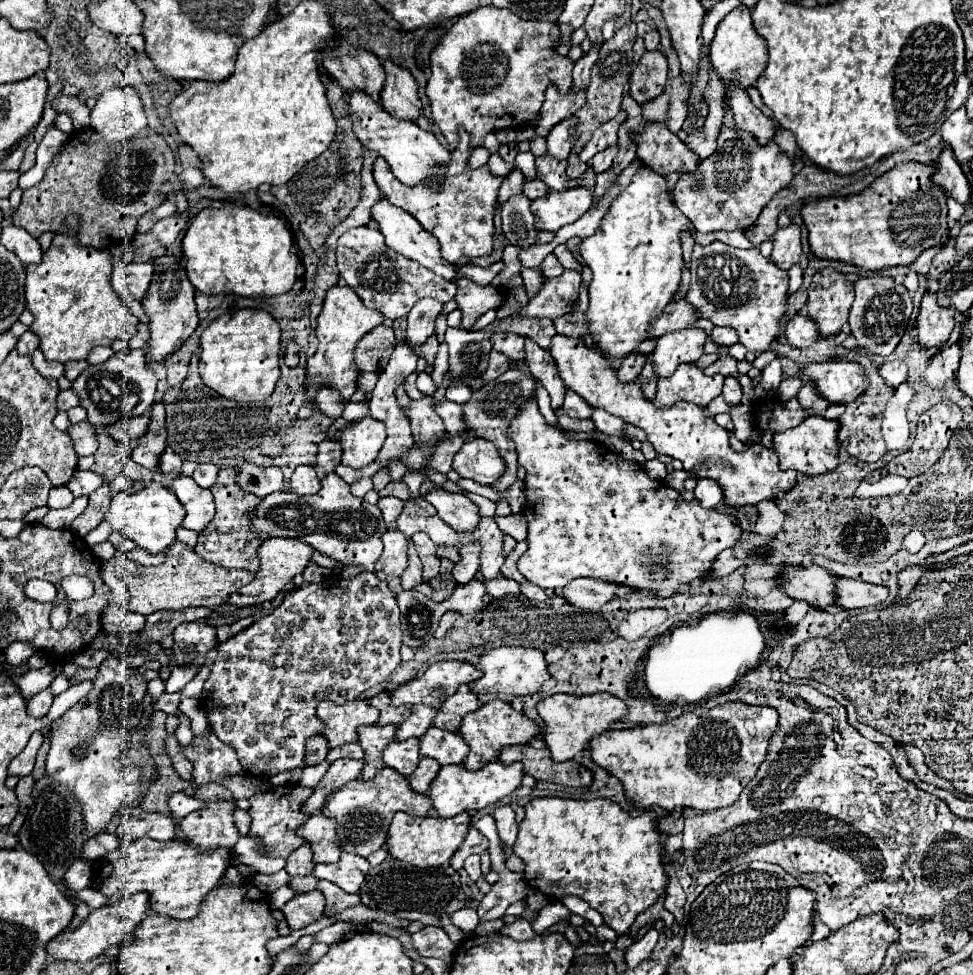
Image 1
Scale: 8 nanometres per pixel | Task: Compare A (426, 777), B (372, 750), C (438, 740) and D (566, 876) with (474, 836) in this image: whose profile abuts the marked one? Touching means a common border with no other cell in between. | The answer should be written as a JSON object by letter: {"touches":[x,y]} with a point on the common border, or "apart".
{"A":"apart","B":"apart","C":"apart","D":"apart"}

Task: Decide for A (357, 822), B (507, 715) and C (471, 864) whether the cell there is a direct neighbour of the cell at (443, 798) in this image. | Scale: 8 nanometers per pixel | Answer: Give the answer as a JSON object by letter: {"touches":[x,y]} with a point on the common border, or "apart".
{"A":{"touches":[429,798]},"B":{"touches":[480,768]},"C":"apart"}

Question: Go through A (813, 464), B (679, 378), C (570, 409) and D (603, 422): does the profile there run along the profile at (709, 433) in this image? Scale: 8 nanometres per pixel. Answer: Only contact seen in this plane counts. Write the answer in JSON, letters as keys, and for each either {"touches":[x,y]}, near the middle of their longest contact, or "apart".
{"A":{"touches":[778,462]},"B":{"touches":[677,402]},"C":{"touches":[580,396]},"D":{"touches":[610,413]}}

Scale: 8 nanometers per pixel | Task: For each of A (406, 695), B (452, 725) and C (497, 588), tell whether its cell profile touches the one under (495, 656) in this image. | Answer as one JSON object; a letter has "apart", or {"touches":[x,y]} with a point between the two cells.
{"A":{"touches":[479,677]},"B":{"touches":[472,691]},"C":"apart"}

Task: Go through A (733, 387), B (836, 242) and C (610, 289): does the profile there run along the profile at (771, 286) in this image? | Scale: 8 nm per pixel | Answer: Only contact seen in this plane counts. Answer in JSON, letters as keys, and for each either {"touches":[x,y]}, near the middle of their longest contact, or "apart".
{"A":"apart","B":"apart","C":{"touches":[724,243]}}

